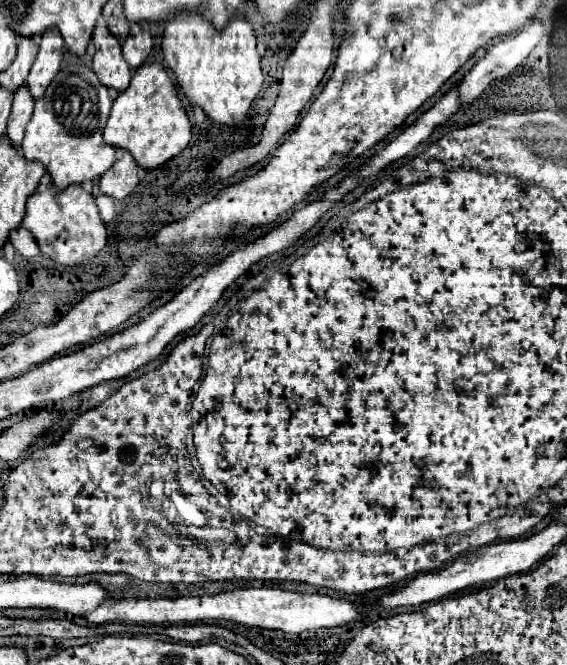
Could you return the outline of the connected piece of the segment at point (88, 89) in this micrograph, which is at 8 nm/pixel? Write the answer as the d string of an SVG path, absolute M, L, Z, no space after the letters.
M79 67L79 71L61 69L45 95L35 101L35 111L21 145L23 157L27 161L43 163L59 191L69 185L81 185L87 179L99 179L117 161L117 149L103 141L109 111L109 91L107 87L101 87L97 75L93 75L89 67Z

